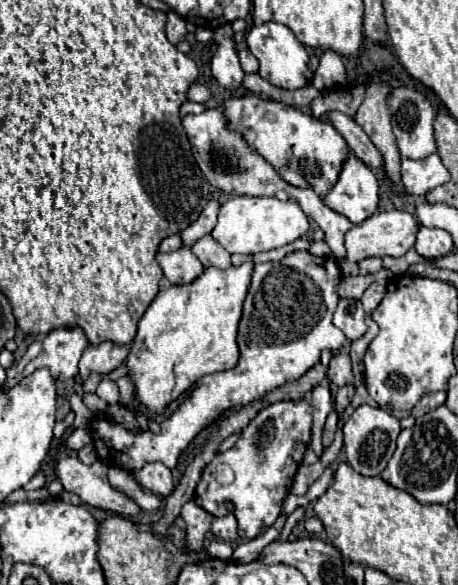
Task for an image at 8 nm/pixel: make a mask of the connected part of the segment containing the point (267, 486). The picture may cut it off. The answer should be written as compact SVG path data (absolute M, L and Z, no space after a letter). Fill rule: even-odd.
M284 400L284 402L270 404L240 432L238 442L230 450L216 454L214 460L206 466L202 480L196 486L196 498L194 498L196 504L202 506L212 516L226 516L228 510L224 502L226 500L234 502L234 516L238 520L238 536L242 540L256 538L266 528L270 528L282 512L282 502L292 488L294 474L304 458L306 446L310 444L310 428L312 428L312 406L306 400L296 400L296 402Z

